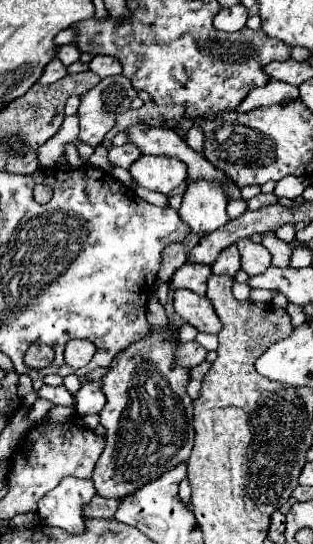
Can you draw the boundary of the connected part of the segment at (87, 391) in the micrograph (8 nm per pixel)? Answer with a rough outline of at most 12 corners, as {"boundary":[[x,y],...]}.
{"boundary":[[86,381],[78,389],[78,413],[100,413],[106,397],[100,381]]}

